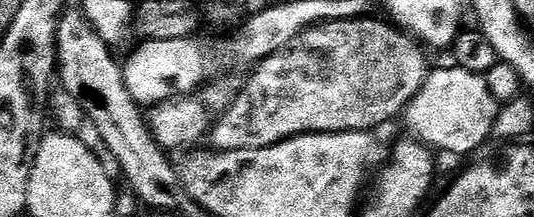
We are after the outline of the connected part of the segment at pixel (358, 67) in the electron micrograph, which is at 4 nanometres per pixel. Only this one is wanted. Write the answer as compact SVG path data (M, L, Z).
M360 17L357 19L332 19L326 23L321 23L302 31L296 39L289 41L283 49L277 49L268 59L261 60L250 72L247 84L239 91L239 96L231 103L231 108L220 117L214 120L210 128L210 145L216 152L220 151L244 151L245 149L261 149L262 151L269 145L279 143L283 139L289 139L296 135L338 135L340 131L362 131L371 133L374 127L379 127L382 123L393 118L395 114L402 112L410 100L419 92L419 86L426 81L429 74L427 59L423 56L424 48L416 40L402 30L396 29L390 22L378 23L372 17Z

